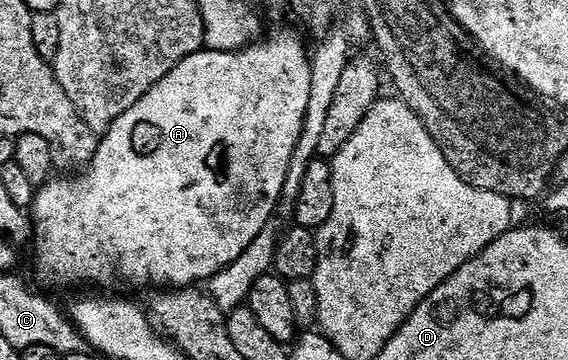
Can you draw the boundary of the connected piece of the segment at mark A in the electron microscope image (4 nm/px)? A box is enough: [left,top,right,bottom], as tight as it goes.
[31,30,313,288]

